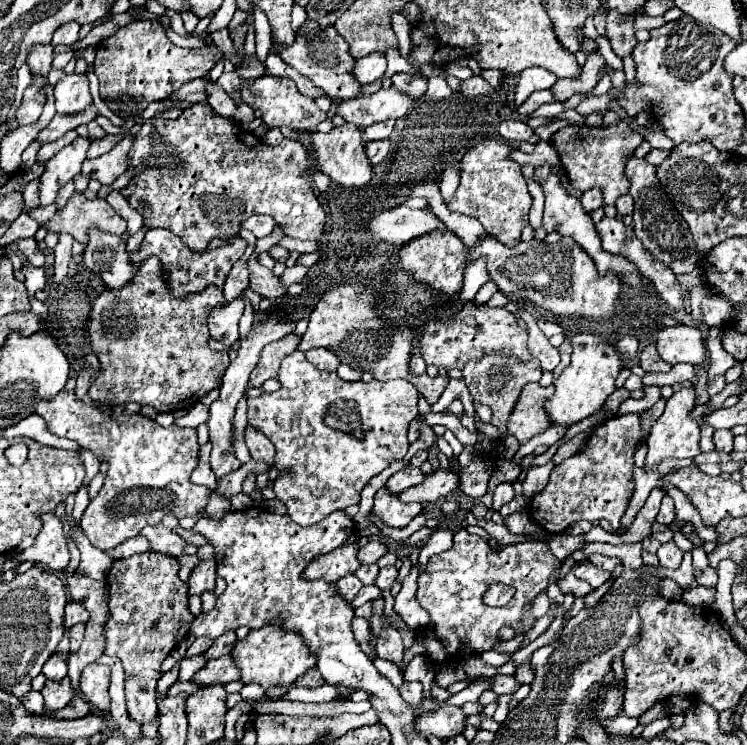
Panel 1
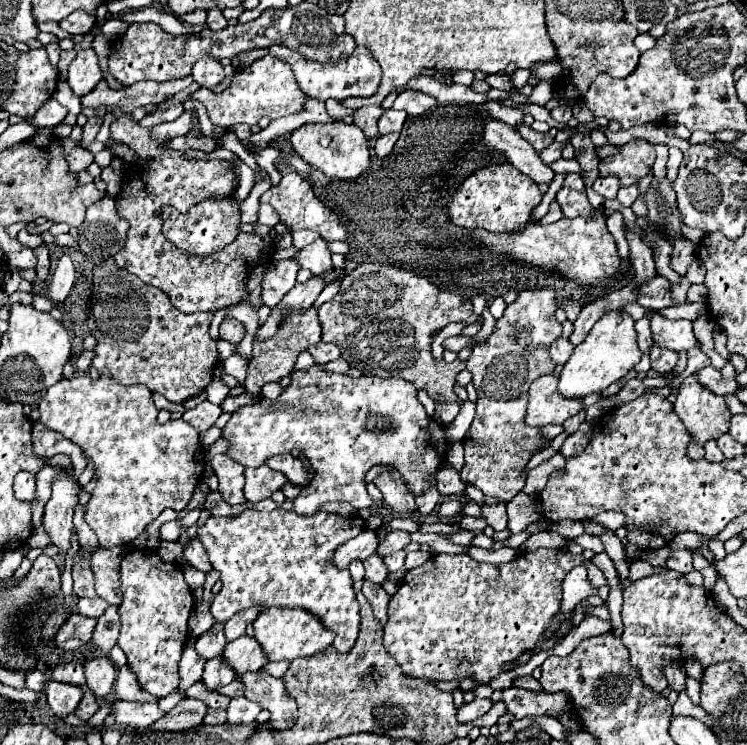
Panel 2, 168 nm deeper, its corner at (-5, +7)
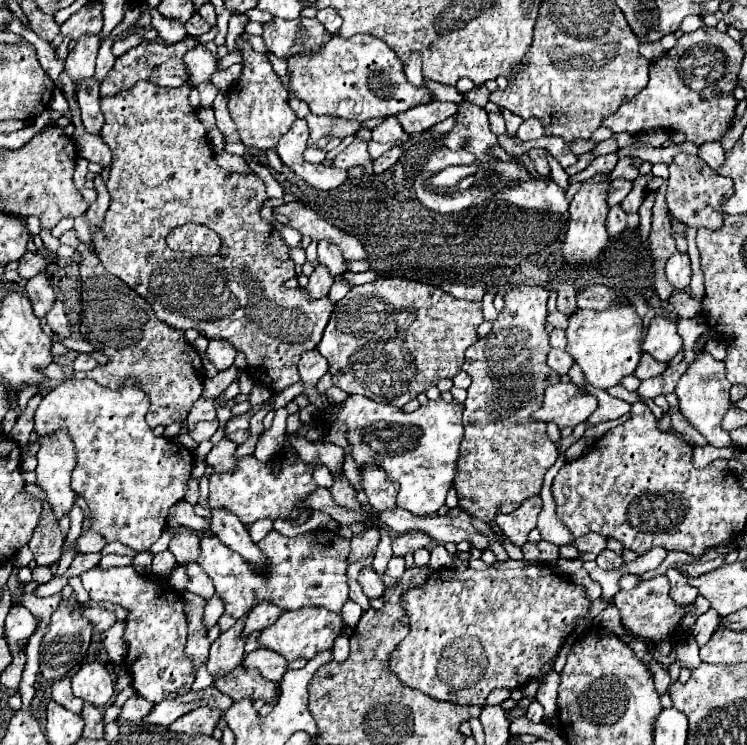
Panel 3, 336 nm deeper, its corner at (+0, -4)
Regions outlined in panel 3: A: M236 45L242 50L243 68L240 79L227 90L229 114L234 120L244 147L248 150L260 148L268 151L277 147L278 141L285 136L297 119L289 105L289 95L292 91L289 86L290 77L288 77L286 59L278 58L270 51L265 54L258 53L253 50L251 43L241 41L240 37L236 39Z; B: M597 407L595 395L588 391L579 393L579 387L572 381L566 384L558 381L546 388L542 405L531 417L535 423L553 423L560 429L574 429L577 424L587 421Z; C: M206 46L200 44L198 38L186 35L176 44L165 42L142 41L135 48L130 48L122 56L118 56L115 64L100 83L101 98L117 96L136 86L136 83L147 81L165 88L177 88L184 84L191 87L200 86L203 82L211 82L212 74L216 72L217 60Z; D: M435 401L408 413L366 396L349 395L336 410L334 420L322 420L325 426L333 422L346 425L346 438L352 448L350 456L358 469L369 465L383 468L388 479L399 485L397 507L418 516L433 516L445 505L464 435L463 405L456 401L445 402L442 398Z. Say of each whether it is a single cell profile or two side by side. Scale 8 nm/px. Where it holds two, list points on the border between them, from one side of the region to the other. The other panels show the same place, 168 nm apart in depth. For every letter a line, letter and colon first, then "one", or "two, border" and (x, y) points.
A: two, border (265, 54), (265, 57), (289, 94)
B: one
C: two, border (200, 44), (190, 48), (183, 55), (183, 62), (186, 65), (188, 75), (187, 83)
D: one

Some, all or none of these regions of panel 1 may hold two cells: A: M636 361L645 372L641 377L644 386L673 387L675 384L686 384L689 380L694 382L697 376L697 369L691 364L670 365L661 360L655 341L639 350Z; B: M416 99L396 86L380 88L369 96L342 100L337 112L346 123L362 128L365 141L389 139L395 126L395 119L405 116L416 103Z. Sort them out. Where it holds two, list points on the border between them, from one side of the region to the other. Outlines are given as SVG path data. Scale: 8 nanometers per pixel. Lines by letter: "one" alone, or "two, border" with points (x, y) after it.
A: two, border (672, 365), (665, 372), (645, 372)
B: two, border (394, 119), (388, 118), (384, 121), (376, 121), (362, 128)

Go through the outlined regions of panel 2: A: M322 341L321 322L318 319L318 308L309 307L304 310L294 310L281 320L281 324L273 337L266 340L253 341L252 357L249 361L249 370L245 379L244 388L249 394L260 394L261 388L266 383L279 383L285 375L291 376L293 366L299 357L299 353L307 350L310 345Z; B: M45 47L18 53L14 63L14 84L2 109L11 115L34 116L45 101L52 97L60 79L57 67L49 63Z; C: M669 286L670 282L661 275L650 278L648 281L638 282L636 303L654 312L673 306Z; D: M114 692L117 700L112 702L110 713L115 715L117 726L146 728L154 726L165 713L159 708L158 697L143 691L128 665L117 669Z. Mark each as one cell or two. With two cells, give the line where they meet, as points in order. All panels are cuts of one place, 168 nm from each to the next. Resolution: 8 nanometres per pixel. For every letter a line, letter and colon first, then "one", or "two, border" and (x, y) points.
A: one
B: one
C: one
D: two, border (117, 699), (137, 701), (156, 702)

